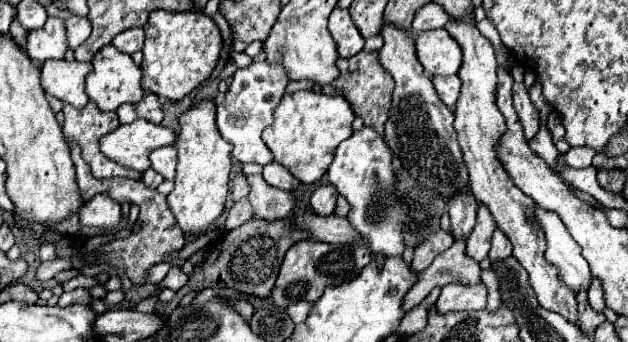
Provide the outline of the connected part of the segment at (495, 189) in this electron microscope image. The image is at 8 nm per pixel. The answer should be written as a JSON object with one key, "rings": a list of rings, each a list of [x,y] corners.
{"rings":[[[449,19],[445,29],[451,33],[455,41],[459,41],[463,49],[463,65],[459,71],[459,77],[463,81],[461,87],[461,97],[457,101],[455,109],[455,131],[457,131],[457,141],[463,151],[463,161],[469,171],[469,183],[475,199],[479,199],[483,205],[489,207],[493,213],[497,225],[503,229],[503,233],[509,237],[513,243],[513,255],[517,261],[527,269],[529,281],[535,289],[535,295],[539,299],[539,305],[563,315],[569,323],[577,325],[577,301],[575,301],[575,291],[569,289],[559,273],[557,267],[551,265],[545,259],[545,235],[541,231],[541,225],[537,223],[533,209],[535,201],[527,197],[509,177],[505,171],[503,163],[497,157],[497,141],[505,133],[505,117],[499,113],[499,107],[495,103],[495,91],[497,91],[497,61],[495,61],[495,51],[493,45],[479,33],[475,25],[469,23],[457,23]]]}

